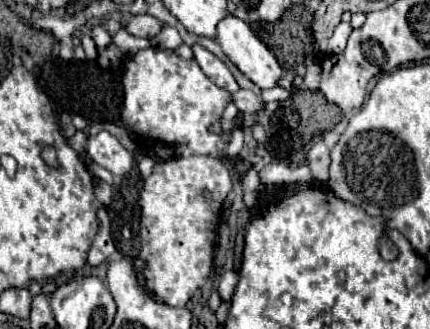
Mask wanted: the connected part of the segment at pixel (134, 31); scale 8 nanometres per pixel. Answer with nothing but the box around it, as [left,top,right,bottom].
[126,16,162,38]

